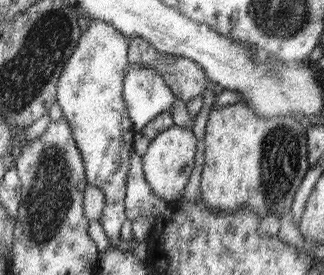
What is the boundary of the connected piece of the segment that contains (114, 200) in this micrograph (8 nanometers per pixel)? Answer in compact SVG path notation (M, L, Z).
M90 19L86 31L82 31L80 42L76 50L70 55L69 62L61 72L60 82L57 84L57 102L60 105L63 116L68 119L73 128L74 140L85 161L85 174L92 186L97 186L104 193L105 205L99 222L105 230L112 246L116 245L120 238L120 226L126 218L124 214L124 192L126 192L126 172L130 169L130 151L134 144L135 130L129 119L129 109L124 99L125 76L128 72L129 62L129 37L118 32L117 28L108 23Z

